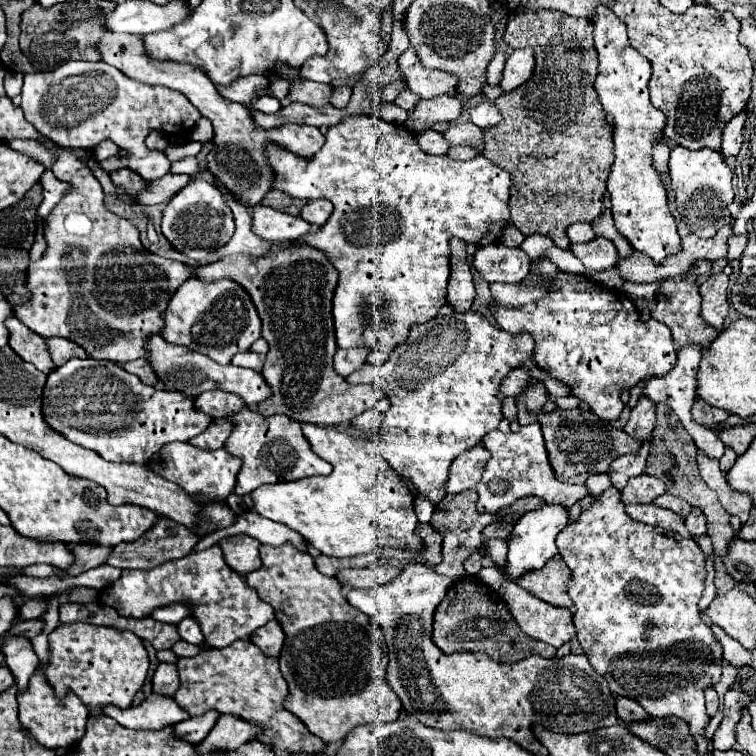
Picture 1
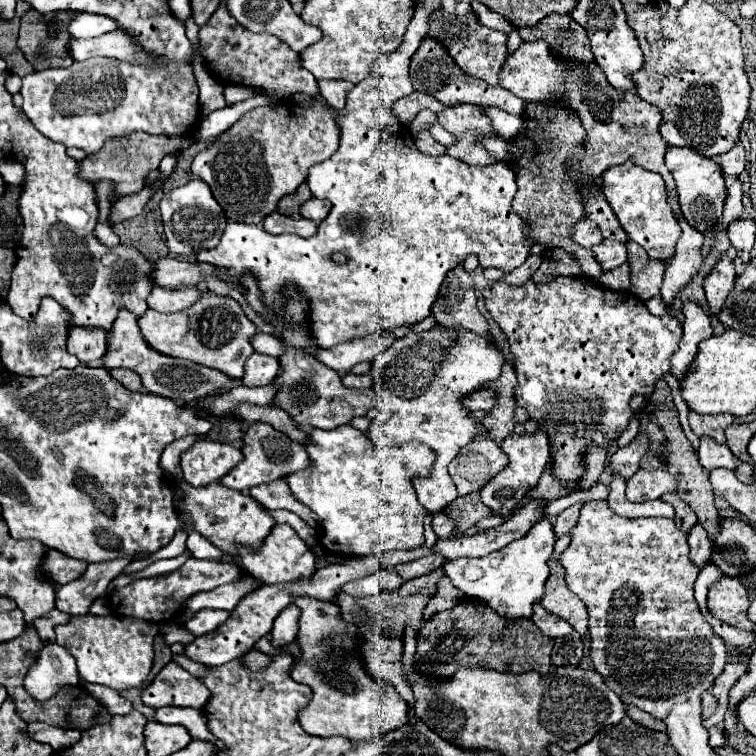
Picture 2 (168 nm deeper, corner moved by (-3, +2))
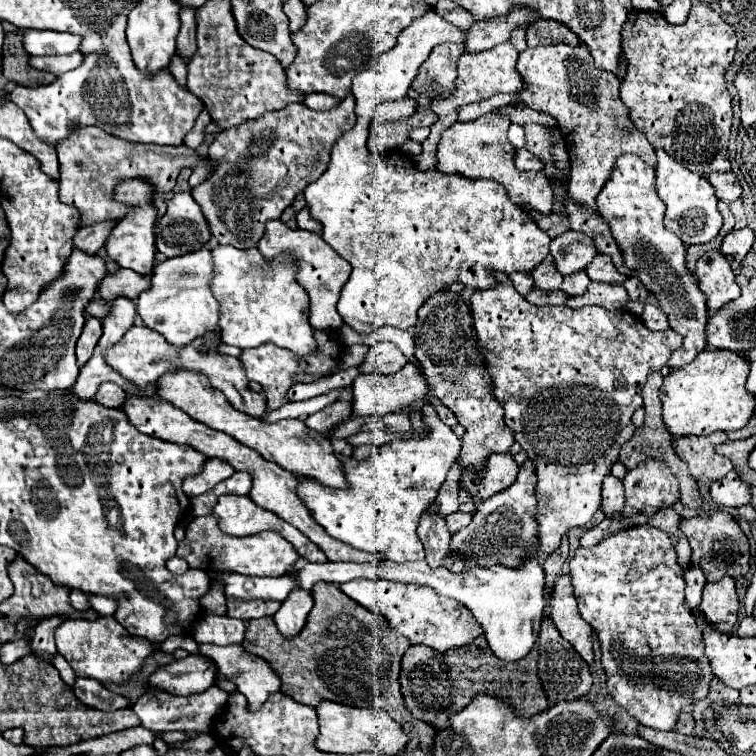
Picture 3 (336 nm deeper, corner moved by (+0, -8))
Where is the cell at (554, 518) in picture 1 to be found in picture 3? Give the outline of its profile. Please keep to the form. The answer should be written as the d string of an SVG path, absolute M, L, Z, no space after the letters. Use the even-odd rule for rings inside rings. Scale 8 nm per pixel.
M525 558L519 568L507 568L501 564L495 566L473 566L461 574L453 574L447 568L429 568L425 560L421 562L391 562L383 560L379 564L371 562L323 562L323 564L305 564L301 570L293 574L285 574L279 578L253 578L233 572L209 572L211 580L219 580L225 586L225 598L235 600L275 600L283 602L293 590L303 588L309 590L317 582L333 582L343 584L355 578L381 578L381 580L393 580L393 582L407 582L407 584L423 584L435 588L437 594L453 598L461 604L465 604L471 614L477 618L477 622L483 626L485 638L491 646L491 650L505 662L515 662L529 654L533 644L537 642L541 620L543 620L543 608L545 608L545 572L541 568L541 562L535 558Z

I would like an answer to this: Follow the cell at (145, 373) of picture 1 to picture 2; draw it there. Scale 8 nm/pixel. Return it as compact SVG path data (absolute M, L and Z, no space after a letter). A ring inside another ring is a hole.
M118 368L118 370L110 370L110 376L114 380L118 380L120 384L124 384L124 388L132 390L132 392L144 392L140 376L136 376L136 372L126 370L126 368Z

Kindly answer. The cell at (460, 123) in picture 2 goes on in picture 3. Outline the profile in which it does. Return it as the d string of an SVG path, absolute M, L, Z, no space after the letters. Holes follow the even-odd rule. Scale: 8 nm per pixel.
M495 112L479 116L471 122L455 122L441 134L437 146L437 166L441 172L457 172L467 178L485 178L497 180L507 188L509 198L513 204L521 206L523 210L539 210L549 214L553 210L553 190L549 180L541 172L519 172L513 166L513 152L515 148L507 142L507 118Z

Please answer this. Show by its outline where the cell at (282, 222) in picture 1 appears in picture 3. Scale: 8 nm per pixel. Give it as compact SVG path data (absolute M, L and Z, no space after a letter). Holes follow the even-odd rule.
M271 220L271 222L267 222L263 238L257 242L257 248L267 258L275 258L277 254L281 254L285 250L293 252L293 256L299 264L297 280L301 282L301 286L305 286L305 292L311 298L311 316L309 316L311 326L321 328L321 330L339 330L343 326L343 320L337 314L335 304L339 300L341 286L347 282L347 278L351 274L351 264L343 258L337 258L335 250L331 246L327 246L319 234L301 230L301 228L291 230L281 220Z

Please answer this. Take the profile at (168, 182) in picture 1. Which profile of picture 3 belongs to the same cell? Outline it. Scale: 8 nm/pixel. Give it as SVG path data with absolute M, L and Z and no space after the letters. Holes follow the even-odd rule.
M111 220L111 222L97 222L97 224L91 224L91 226L83 226L79 232L77 232L77 238L73 238L75 242L75 248L81 248L89 254L95 254L109 238L111 230L117 226L119 220Z

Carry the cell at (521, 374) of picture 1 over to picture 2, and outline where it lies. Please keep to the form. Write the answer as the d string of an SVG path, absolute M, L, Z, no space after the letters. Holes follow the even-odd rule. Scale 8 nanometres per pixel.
M476 390L468 400L464 400L464 406L468 410L490 410L496 404L496 394L492 390Z

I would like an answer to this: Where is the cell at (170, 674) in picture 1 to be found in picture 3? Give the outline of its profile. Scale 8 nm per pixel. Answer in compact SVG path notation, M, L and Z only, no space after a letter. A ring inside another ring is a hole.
M215 684L199 694L189 696L175 696L157 688L149 688L133 706L133 712L139 716L141 726L151 732L167 732L167 730L181 730L187 734L195 732L209 732L213 722L217 722L217 714L225 708L225 690L217 688Z

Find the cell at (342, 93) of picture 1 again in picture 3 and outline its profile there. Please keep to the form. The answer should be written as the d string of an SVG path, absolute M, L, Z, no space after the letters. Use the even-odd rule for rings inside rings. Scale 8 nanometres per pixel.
M307 94L305 104L313 110L331 110L339 106L339 98L333 98L329 94Z

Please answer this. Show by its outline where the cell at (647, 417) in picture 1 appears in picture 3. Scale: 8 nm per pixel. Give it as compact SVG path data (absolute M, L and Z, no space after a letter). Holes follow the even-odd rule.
M609 474L603 482L603 512L605 514L611 514L611 512L621 512L623 510L623 504L625 504L625 498L623 498L623 480L619 480L617 476Z

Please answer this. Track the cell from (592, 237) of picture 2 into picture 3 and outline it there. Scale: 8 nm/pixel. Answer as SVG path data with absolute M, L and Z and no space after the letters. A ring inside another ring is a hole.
M567 230L565 234L551 240L551 254L557 270L563 276L569 276L577 270L587 268L587 264L597 256L597 250L589 236Z

